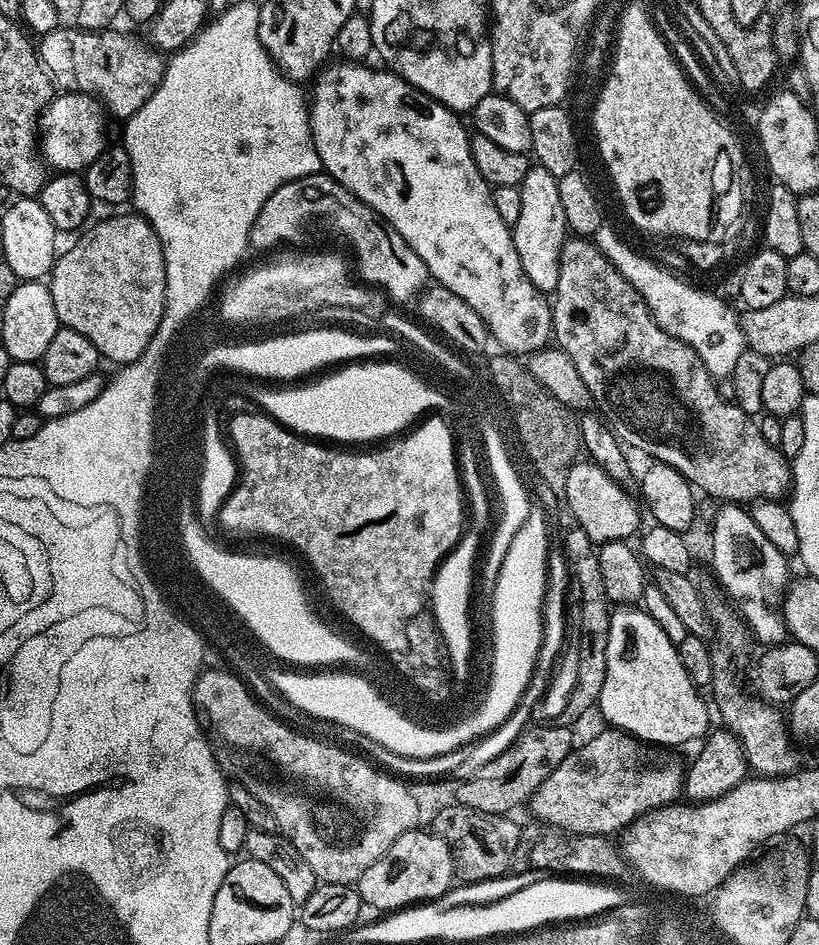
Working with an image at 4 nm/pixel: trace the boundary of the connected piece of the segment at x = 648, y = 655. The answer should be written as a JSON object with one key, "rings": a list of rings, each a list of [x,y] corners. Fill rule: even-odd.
{"rings":[[[624,606],[613,611],[610,634],[606,638],[606,682],[602,682],[602,694],[598,712],[608,719],[607,723],[621,732],[629,732],[637,740],[649,746],[672,746],[699,741],[709,731],[710,704],[702,697],[701,689],[693,684],[690,674],[678,658],[676,645],[666,638],[662,626],[650,618],[650,614],[636,606]]]}

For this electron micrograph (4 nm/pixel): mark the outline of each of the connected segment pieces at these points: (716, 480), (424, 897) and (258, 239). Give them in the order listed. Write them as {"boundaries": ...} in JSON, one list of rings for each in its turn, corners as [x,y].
{"boundaries":[[[[569,238],[564,241],[564,249],[560,255],[560,265],[558,266],[558,286],[550,303],[555,343],[566,354],[570,354],[570,362],[574,362],[578,374],[582,374],[582,382],[586,382],[586,388],[590,390],[593,405],[597,409],[600,407],[599,415],[607,421],[612,431],[629,449],[637,448],[638,451],[652,456],[648,458],[653,461],[674,466],[674,470],[683,474],[697,493],[705,492],[706,495],[713,496],[716,502],[748,506],[761,500],[780,500],[783,497],[783,492],[785,495],[789,491],[792,483],[792,469],[779,448],[770,446],[770,442],[766,442],[766,438],[762,438],[757,421],[753,417],[743,412],[736,403],[723,401],[718,396],[717,381],[708,373],[706,366],[698,358],[698,354],[694,354],[694,350],[690,346],[686,346],[681,340],[671,336],[669,332],[660,329],[658,322],[648,311],[646,302],[638,294],[638,290],[634,290],[634,286],[630,286],[630,282],[626,282],[626,278],[622,278],[622,274],[618,274],[618,270],[608,261],[606,254],[602,254],[602,250],[597,248],[591,239]]],[[[413,830],[402,834],[374,866],[366,866],[366,874],[358,882],[358,891],[361,901],[372,908],[377,908],[377,913],[391,914],[401,908],[419,905],[421,902],[436,902],[440,895],[454,884],[452,871],[452,855],[431,830]]],[[[325,172],[284,183],[274,194],[270,194],[262,210],[258,210],[258,218],[254,218],[248,243],[253,249],[300,244],[311,238],[312,228],[328,236],[341,236],[348,240],[348,248],[360,271],[359,279],[377,289],[385,288],[396,300],[419,297],[429,283],[427,266],[422,258],[418,258],[416,249],[408,245],[406,238],[385,224],[374,208],[363,204],[356,195]]]]}

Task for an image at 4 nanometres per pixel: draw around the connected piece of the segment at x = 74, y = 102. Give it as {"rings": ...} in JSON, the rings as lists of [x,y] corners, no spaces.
{"rings":[[[62,92],[55,95],[40,119],[40,148],[43,159],[46,162],[48,160],[55,167],[53,169],[58,172],[78,174],[84,171],[108,146],[108,141],[106,141],[108,138],[108,120],[106,116],[108,117],[107,109],[99,97],[88,95],[85,92]]]}

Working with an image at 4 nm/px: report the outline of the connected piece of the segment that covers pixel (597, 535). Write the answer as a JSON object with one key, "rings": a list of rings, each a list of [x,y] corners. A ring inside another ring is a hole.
{"rings":[[[576,462],[569,470],[569,476],[566,478],[565,502],[568,503],[571,519],[575,527],[586,530],[586,538],[590,538],[597,546],[619,540],[628,542],[633,539],[632,535],[633,537],[637,535],[641,527],[641,509],[638,506],[636,509],[632,499],[633,497],[625,492],[624,488],[618,486],[594,463]]]}

